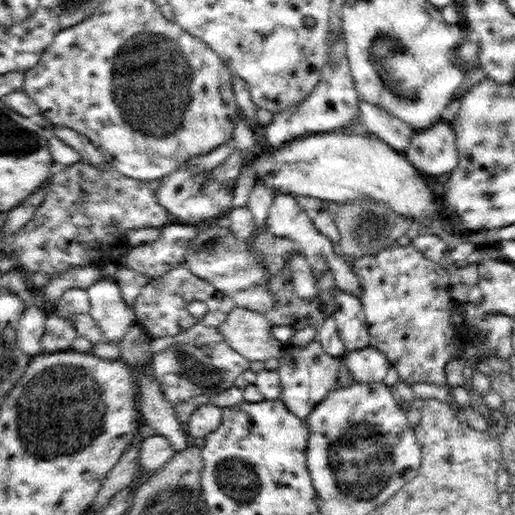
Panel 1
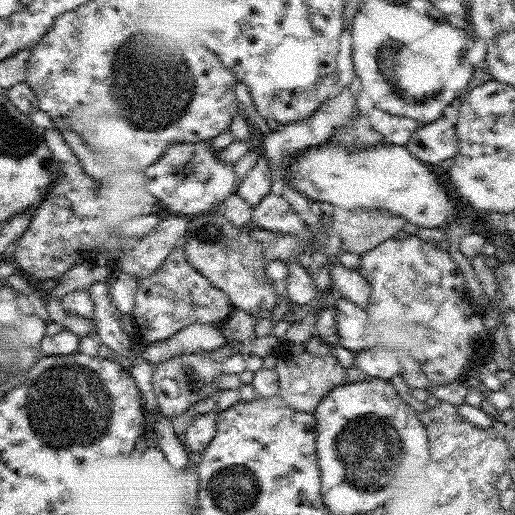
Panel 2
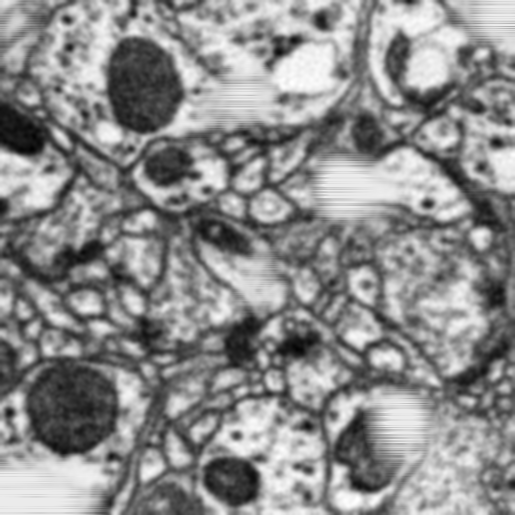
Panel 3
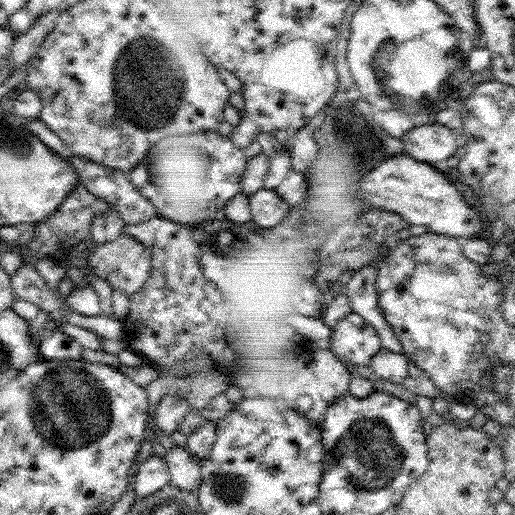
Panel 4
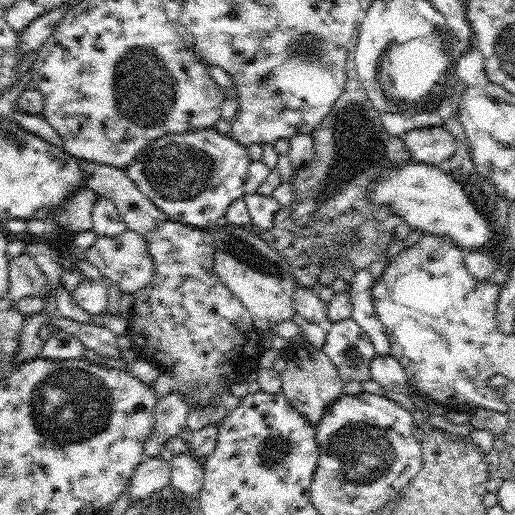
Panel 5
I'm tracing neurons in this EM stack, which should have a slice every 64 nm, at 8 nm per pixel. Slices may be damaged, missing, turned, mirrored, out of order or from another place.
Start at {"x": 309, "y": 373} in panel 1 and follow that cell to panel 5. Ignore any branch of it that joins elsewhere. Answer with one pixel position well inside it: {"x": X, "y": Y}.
{"x": 310, "y": 380}

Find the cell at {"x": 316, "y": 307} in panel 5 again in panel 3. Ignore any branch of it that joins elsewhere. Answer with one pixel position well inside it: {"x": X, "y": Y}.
{"x": 306, "y": 287}

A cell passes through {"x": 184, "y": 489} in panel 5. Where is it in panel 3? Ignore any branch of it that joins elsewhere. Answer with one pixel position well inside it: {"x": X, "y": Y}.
{"x": 177, "y": 451}

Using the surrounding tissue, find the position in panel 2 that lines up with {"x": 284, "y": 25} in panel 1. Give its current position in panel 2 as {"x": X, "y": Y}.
{"x": 297, "y": 36}

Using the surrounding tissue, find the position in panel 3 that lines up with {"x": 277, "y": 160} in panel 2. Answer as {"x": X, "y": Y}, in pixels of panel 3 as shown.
{"x": 281, "y": 159}

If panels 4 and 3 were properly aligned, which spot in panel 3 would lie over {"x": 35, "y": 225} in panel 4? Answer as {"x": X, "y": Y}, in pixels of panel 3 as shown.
{"x": 41, "y": 223}

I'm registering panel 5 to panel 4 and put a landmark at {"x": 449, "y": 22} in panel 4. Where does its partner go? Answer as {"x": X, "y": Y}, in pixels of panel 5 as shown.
{"x": 441, "y": 23}

